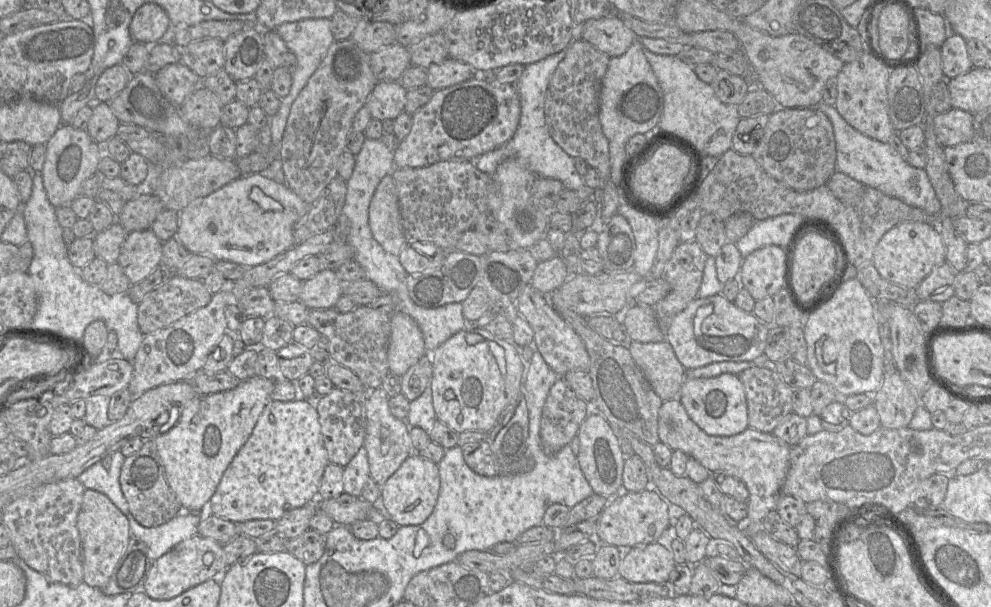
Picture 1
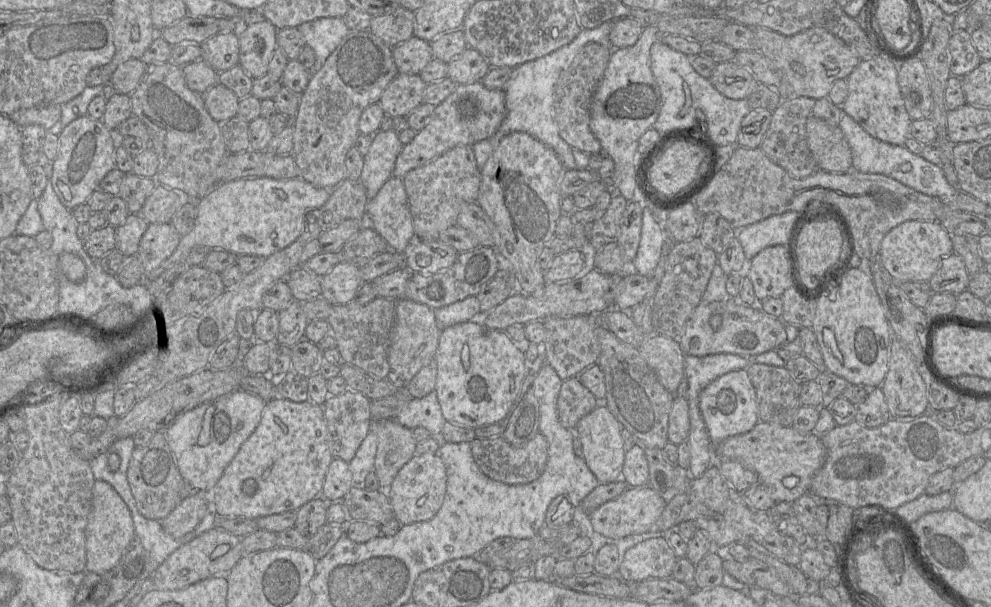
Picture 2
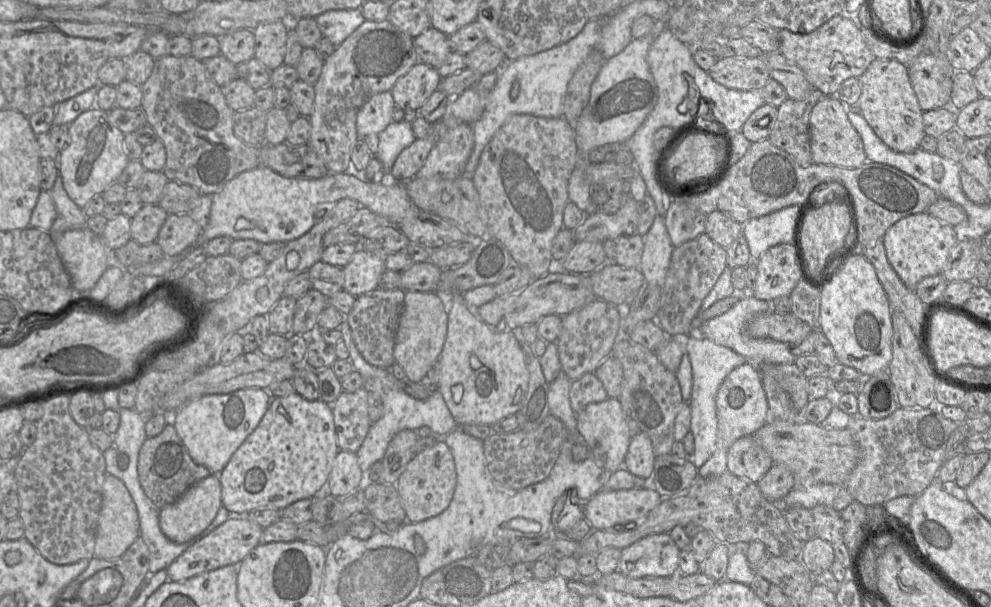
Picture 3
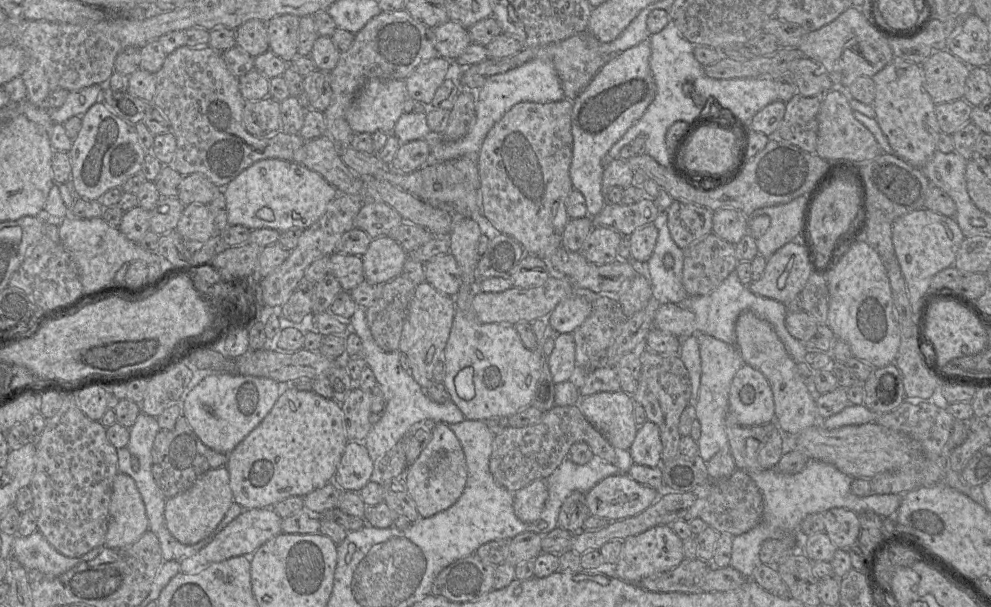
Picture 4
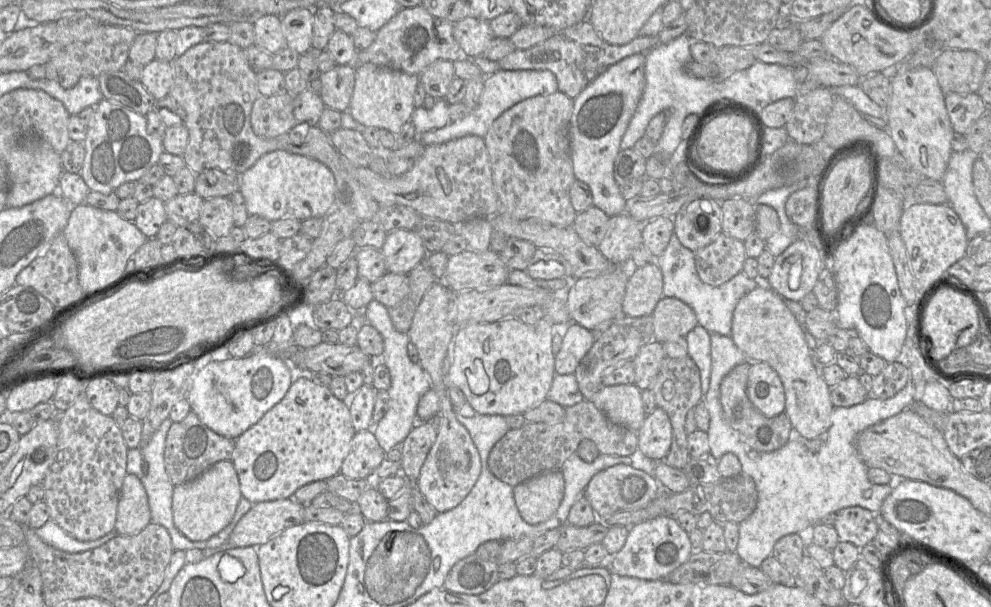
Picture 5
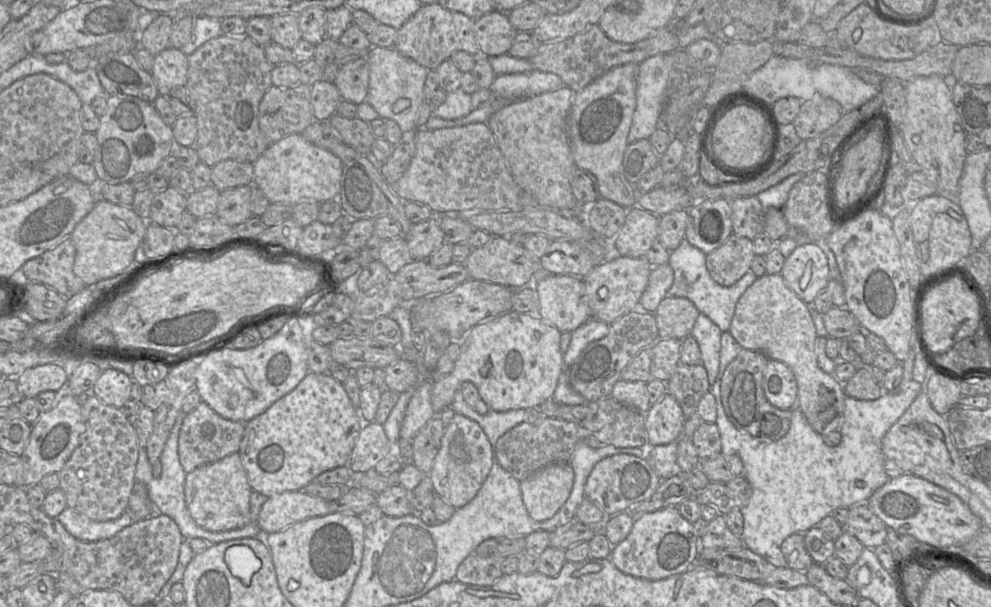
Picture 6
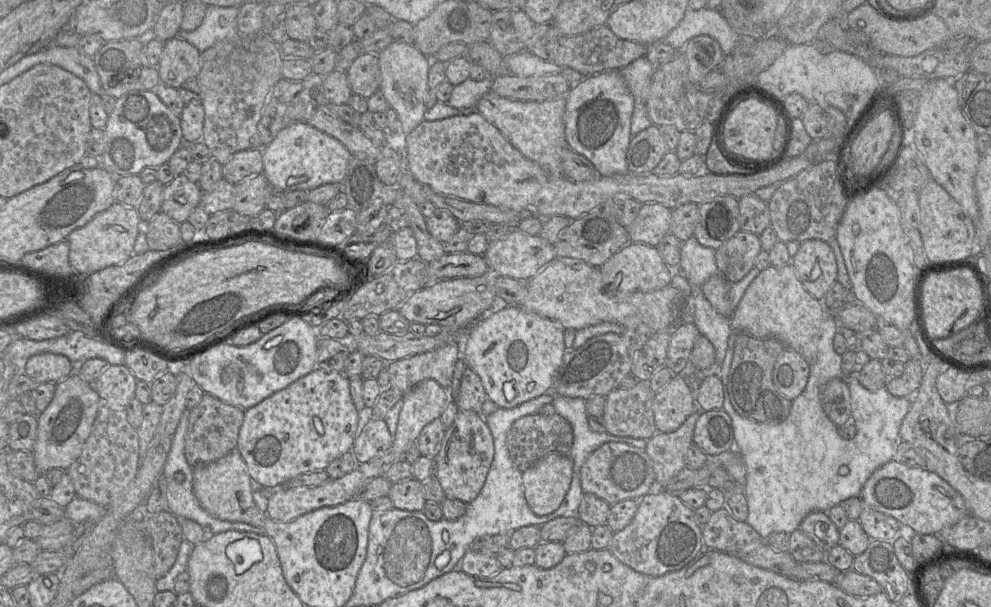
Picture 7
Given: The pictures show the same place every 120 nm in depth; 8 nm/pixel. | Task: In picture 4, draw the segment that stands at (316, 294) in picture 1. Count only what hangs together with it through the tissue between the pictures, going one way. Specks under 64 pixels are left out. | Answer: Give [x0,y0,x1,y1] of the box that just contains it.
[361,235,409,284]

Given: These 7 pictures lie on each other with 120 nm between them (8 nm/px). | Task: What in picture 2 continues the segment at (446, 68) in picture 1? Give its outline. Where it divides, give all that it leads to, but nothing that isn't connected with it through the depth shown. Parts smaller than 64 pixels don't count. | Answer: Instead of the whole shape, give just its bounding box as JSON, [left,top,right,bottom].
[448,48,491,84]

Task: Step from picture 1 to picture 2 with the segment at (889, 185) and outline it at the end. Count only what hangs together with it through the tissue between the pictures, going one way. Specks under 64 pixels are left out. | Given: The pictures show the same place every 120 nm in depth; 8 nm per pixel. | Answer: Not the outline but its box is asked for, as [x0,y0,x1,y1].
[839,112,961,198]

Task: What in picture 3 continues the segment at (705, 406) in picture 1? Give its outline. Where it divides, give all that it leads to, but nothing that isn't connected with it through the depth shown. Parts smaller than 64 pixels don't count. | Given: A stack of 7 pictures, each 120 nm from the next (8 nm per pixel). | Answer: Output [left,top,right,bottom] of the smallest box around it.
[698,362,768,477]

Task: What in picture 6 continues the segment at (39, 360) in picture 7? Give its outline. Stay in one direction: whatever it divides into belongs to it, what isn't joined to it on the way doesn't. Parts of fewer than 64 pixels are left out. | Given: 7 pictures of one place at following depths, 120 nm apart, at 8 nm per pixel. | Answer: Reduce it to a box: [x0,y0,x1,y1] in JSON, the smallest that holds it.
[15,363,69,398]

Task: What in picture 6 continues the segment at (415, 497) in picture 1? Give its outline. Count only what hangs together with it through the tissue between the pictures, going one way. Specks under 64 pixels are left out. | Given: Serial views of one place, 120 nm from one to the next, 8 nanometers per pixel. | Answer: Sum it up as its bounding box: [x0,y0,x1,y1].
[429,413,493,509]

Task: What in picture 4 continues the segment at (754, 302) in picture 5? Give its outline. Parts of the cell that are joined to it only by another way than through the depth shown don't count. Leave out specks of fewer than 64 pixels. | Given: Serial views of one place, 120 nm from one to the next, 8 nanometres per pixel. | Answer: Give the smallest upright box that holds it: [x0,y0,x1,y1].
[735,311,825,434]

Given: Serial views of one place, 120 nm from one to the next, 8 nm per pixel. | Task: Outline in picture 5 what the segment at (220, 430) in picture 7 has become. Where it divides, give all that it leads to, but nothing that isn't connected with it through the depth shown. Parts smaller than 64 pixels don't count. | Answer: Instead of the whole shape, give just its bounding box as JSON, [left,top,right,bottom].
[164,410,234,486]

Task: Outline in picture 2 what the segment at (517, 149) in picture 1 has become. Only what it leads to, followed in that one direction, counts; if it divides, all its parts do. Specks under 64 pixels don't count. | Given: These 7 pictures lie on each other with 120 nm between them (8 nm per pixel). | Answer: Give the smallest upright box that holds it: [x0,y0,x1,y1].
[473,21,614,171]

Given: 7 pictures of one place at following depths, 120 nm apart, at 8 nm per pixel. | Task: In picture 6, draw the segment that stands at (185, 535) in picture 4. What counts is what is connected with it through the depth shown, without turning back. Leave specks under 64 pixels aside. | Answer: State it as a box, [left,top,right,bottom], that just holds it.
[184,452,252,532]

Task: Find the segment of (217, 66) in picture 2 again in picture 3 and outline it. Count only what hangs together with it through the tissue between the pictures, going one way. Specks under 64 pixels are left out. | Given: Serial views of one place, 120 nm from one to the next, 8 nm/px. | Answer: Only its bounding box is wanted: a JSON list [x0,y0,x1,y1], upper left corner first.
[218,29,255,65]

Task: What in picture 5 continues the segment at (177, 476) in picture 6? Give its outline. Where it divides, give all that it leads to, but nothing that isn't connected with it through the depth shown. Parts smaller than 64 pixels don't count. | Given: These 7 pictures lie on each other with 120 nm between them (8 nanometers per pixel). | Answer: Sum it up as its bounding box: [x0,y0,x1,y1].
[126,417,253,551]

